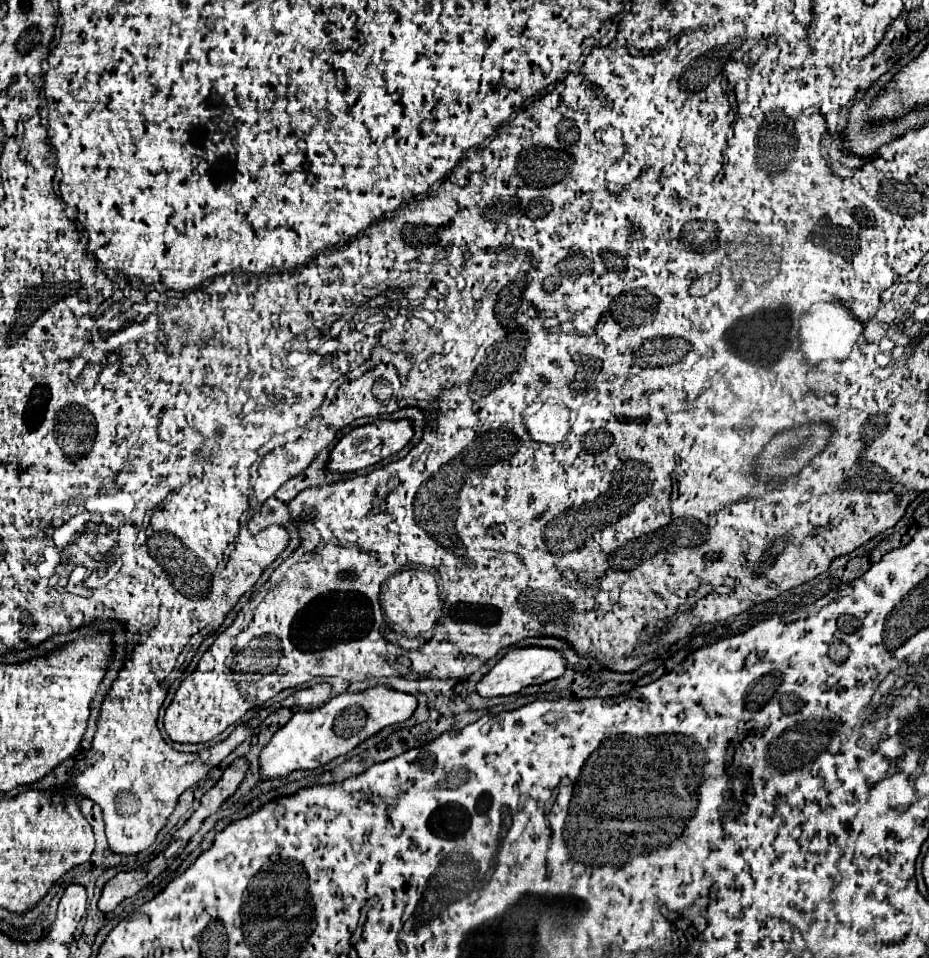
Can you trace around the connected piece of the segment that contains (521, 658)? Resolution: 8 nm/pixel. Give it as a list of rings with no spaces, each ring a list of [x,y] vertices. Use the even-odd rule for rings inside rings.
[[[512,648],[478,684],[476,684],[476,692],[482,698],[492,698],[492,696],[510,696],[510,694],[518,694],[522,688],[532,686],[532,684],[544,684],[550,682],[558,676],[562,676],[566,670],[566,662],[562,658],[560,652],[556,650],[548,650],[548,648]]]

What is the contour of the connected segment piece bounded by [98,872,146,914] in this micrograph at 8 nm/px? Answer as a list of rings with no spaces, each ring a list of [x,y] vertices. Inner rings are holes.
[[[118,872],[112,880],[106,882],[102,896],[98,900],[98,908],[108,914],[112,912],[122,900],[134,896],[136,892],[140,892],[146,886],[146,882],[134,882],[134,874],[132,872]]]

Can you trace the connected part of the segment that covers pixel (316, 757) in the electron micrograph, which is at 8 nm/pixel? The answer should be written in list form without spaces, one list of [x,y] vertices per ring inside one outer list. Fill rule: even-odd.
[[[384,686],[370,688],[358,694],[340,694],[316,710],[296,712],[286,726],[282,726],[272,740],[262,748],[258,756],[260,780],[274,780],[292,774],[294,770],[314,770],[322,764],[328,764],[340,754],[348,754],[366,738],[372,738],[382,728],[398,722],[406,722],[418,702],[414,696],[396,692]]]

